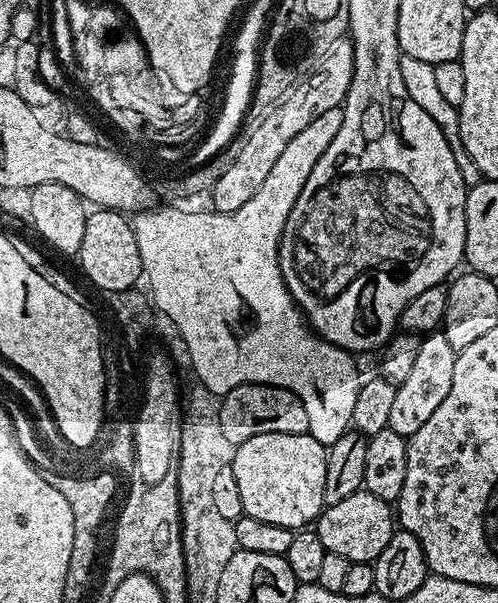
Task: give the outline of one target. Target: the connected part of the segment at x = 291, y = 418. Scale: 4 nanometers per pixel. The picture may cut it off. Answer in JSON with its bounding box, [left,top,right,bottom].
[217,382,309,446]

